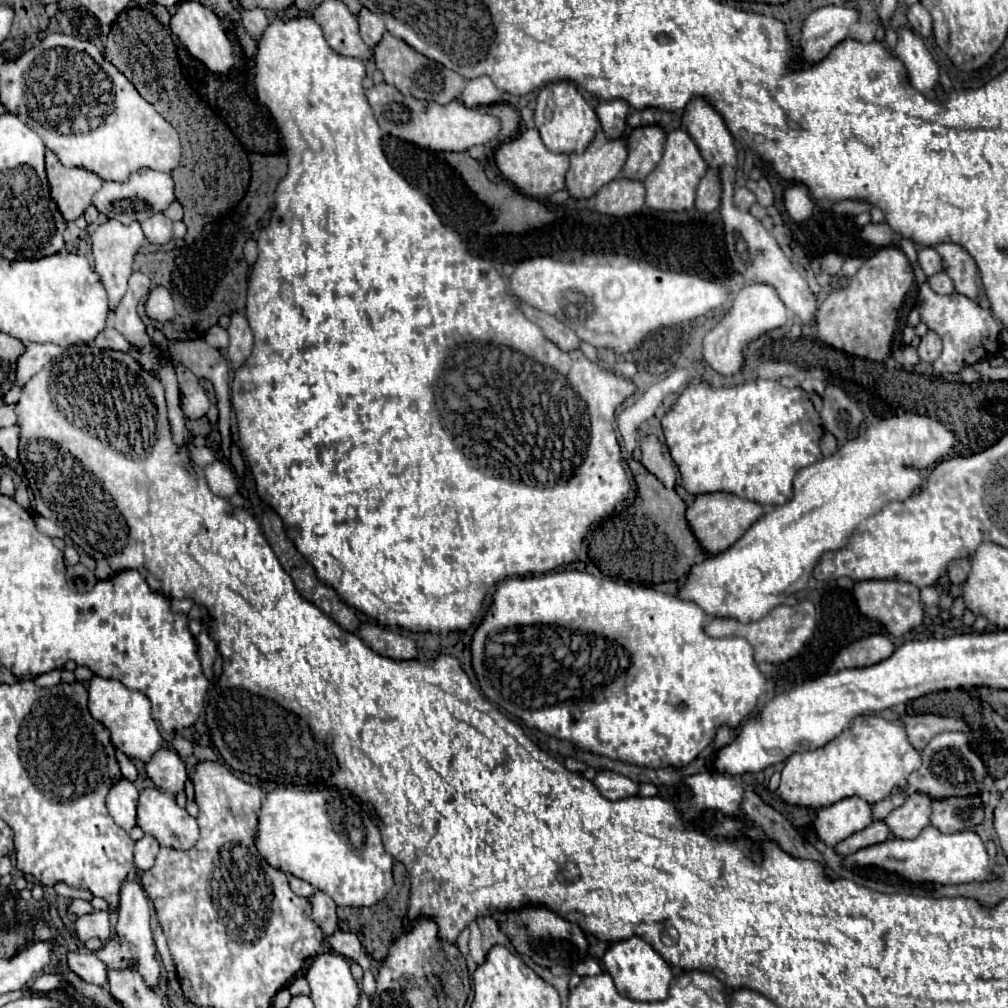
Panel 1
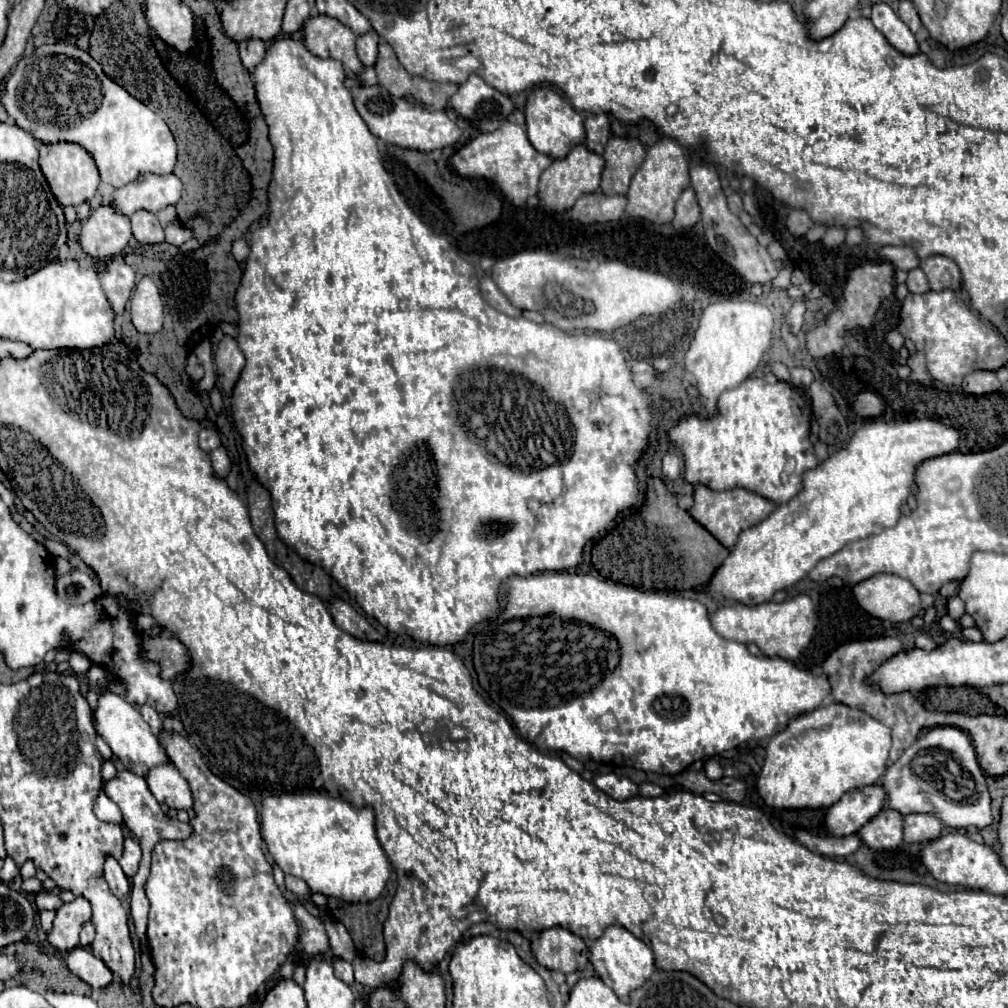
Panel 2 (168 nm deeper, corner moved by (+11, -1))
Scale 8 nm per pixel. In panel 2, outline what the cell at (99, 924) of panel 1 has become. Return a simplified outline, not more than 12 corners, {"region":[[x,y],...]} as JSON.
{"region":[[76,897],[56,909],[48,943],[60,951],[78,945],[92,919],[90,903]]}

